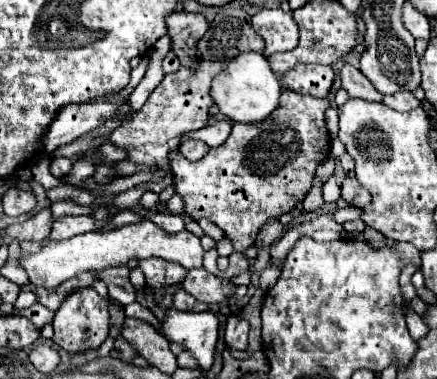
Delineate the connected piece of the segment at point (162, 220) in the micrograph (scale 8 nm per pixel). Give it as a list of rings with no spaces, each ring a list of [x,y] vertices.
[[[146,211],[144,217],[150,219],[152,223],[156,223],[166,233],[178,233],[184,229],[184,219],[180,215],[172,215],[166,211]]]

